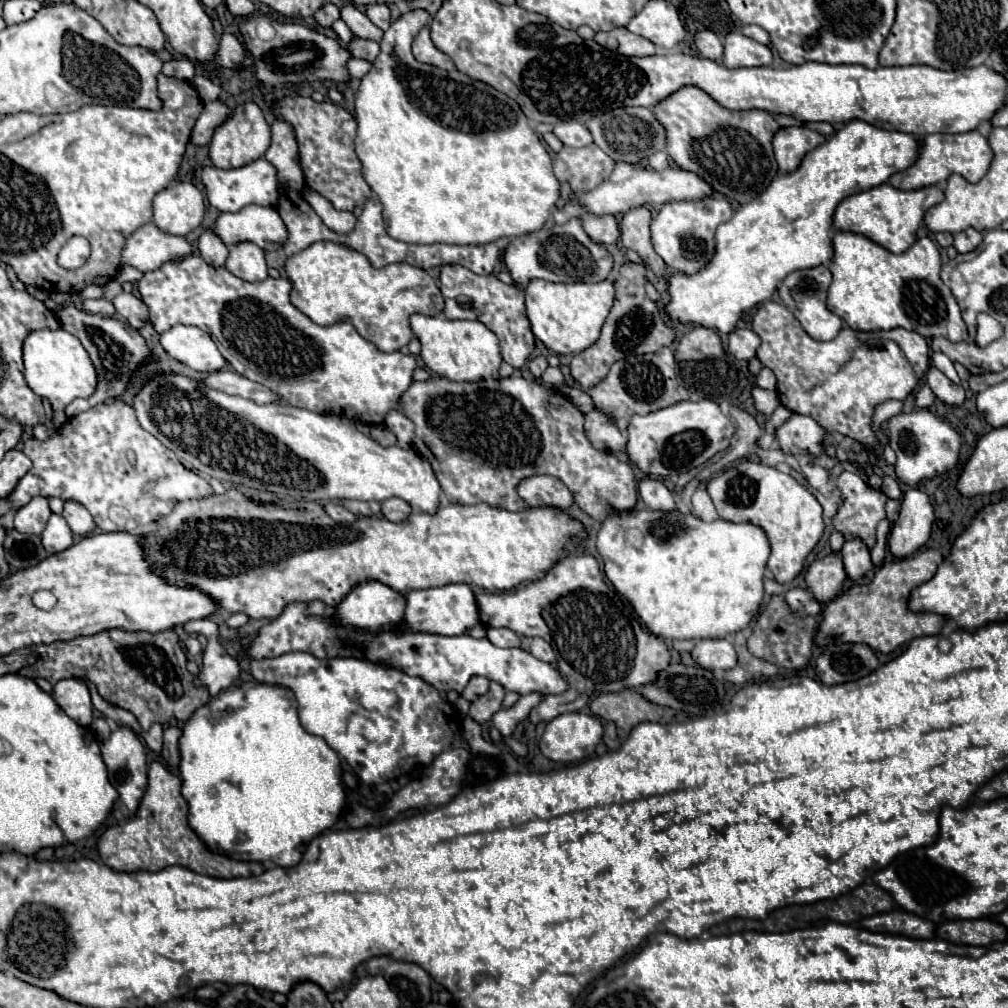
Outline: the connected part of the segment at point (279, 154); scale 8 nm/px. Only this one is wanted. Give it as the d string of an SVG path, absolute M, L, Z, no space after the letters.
M275 121L271 125L271 147L265 153L265 159L275 165L277 179L281 187L293 187L293 191L301 193L305 187L301 167L297 163L297 141L291 125L283 121Z

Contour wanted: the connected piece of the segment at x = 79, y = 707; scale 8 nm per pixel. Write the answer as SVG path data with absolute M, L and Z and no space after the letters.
M63 679L53 687L55 703L79 725L89 727L93 719L93 705L89 697L89 689L79 679Z

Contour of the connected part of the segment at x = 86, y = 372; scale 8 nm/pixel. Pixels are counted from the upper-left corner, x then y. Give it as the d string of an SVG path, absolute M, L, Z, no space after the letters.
M41 329L29 333L23 343L25 381L39 395L45 397L53 409L53 427L58 429L65 421L65 407L79 397L89 397L97 389L97 371L81 341L63 329Z

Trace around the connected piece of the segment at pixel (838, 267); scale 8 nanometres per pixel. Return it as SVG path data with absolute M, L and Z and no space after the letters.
M837 231L833 235L833 249L835 249L835 253L833 253L833 259L829 265L829 269L833 273L833 283L829 287L827 307L837 317L841 317L851 329L879 331L879 329L903 327L907 331L917 331L923 337L945 337L949 341L965 339L967 327L961 319L961 309L959 309L955 297L951 295L949 287L945 287L945 283L939 277L941 253L929 237L921 237L905 253L895 255L863 235Z

